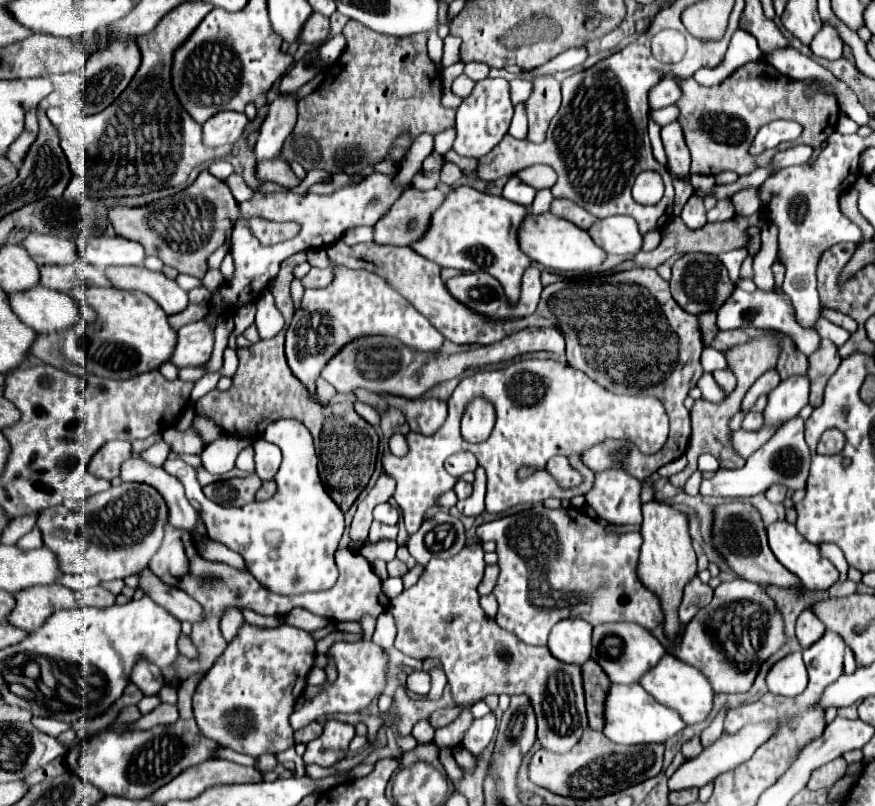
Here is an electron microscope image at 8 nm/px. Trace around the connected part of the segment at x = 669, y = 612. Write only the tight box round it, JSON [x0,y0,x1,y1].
[637,500,697,638]

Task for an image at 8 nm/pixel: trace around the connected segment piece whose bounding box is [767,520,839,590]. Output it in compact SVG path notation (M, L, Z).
M775 522L767 528L767 536L769 536L769 548L773 550L775 558L793 574L797 574L803 582L805 588L809 590L827 590L831 588L837 578L839 578L839 570L833 566L833 562L829 562L827 558L823 558L819 554L819 546L803 540L803 536L797 532L795 524L789 524L789 522Z

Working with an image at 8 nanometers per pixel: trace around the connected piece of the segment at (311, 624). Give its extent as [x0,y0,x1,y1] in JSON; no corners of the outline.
[285,608,329,632]

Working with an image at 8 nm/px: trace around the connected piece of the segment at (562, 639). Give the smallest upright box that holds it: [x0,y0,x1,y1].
[547,618,593,666]

